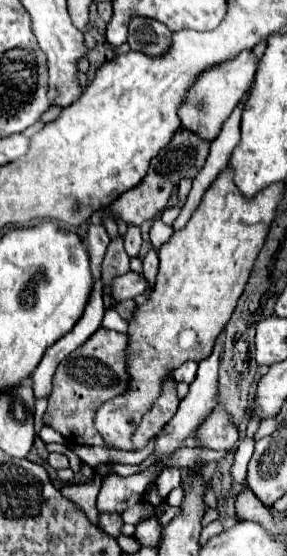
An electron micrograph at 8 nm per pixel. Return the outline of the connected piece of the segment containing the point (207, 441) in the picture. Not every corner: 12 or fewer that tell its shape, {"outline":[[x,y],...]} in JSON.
{"outline":[[216,404],[184,447],[228,450],[238,426],[224,404]]}

